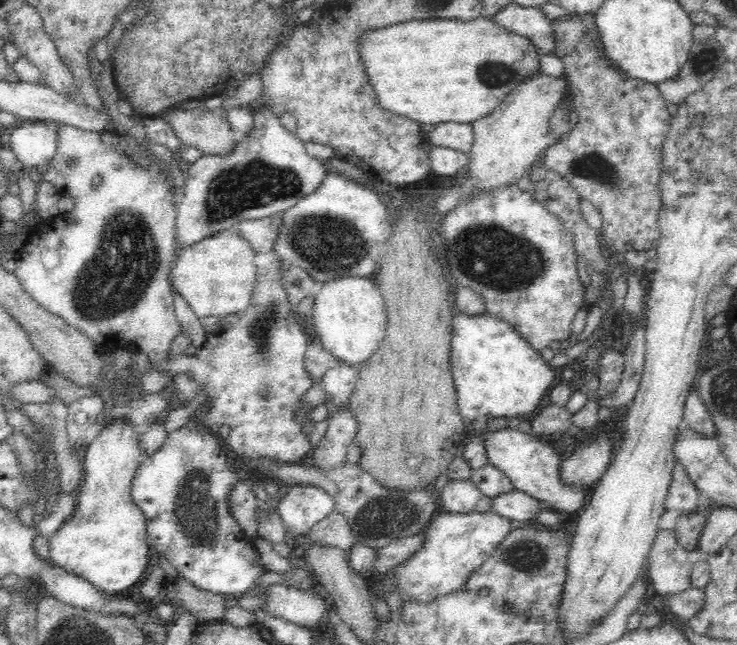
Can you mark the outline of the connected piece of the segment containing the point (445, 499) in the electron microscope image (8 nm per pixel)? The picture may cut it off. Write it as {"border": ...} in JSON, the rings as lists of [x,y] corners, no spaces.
{"border":[[[450,478],[440,493],[442,506],[448,513],[474,511],[481,496],[483,494],[480,487],[474,485],[471,478],[469,480]]]}

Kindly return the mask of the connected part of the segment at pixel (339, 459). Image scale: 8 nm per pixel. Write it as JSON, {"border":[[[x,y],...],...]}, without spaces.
{"border":[[[348,404],[340,405],[336,413],[328,419],[328,428],[313,451],[313,464],[322,468],[335,467],[347,464],[346,454],[348,446],[355,440],[358,428],[358,419]]]}

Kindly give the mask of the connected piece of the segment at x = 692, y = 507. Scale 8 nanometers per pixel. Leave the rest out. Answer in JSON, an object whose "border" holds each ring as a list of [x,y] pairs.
{"border":[[[675,461],[672,480],[666,496],[665,508],[686,515],[702,511],[700,491],[694,486],[682,462]]]}

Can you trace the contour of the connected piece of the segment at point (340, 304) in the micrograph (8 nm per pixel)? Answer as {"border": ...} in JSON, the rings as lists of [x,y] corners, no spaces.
{"border":[[[338,275],[321,283],[322,288],[313,296],[314,303],[311,304],[311,321],[314,323],[313,334],[316,340],[337,360],[348,361],[356,366],[364,364],[363,362],[375,351],[375,348],[378,348],[384,336],[387,323],[384,297],[372,276]]]}

